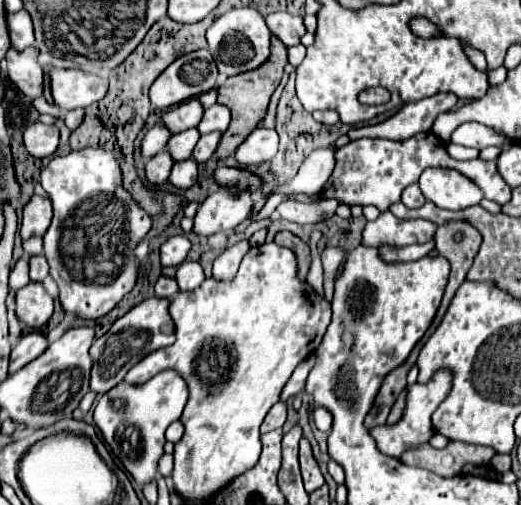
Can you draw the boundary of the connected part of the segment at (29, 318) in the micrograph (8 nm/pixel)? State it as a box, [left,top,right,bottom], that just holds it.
[16,281,54,329]

